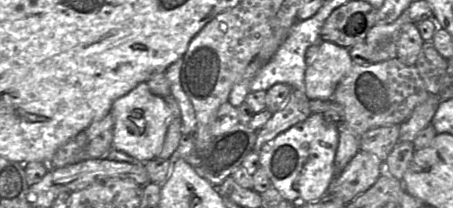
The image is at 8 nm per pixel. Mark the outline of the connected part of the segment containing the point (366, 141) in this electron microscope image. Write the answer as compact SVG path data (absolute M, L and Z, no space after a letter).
M400 125L370 129L359 137L360 150L377 156L384 163L399 137Z

